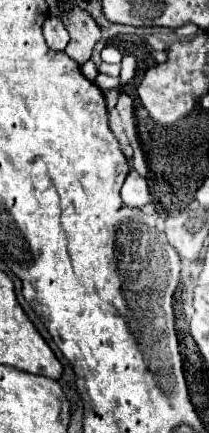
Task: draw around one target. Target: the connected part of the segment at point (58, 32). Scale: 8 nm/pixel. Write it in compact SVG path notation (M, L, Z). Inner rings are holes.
M48 17L44 23L44 39L48 43L50 49L54 51L64 51L64 47L68 45L68 31L64 29L62 21L56 17Z

